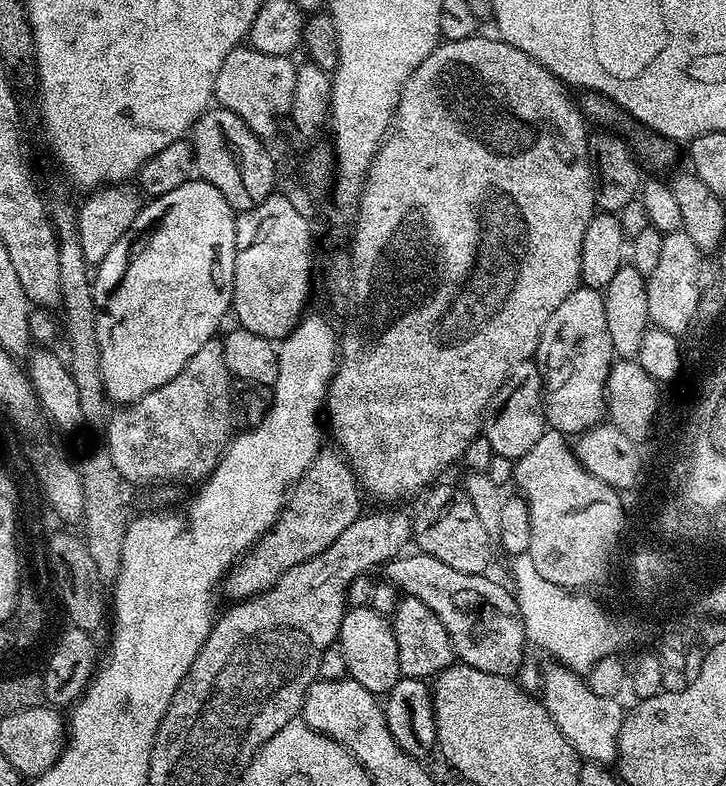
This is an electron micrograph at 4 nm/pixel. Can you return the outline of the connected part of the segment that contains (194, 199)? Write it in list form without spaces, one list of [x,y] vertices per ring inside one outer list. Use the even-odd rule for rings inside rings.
[[[193,178],[186,181],[178,190],[170,190],[170,194],[153,196],[141,207],[138,218],[114,242],[110,254],[102,258],[100,264],[95,265],[94,279],[92,282],[92,297],[96,303],[96,321],[98,322],[98,346],[101,354],[101,376],[104,383],[104,393],[109,401],[120,406],[127,406],[136,400],[142,399],[146,394],[158,390],[158,386],[166,386],[170,378],[174,378],[184,369],[186,362],[206,346],[217,335],[220,323],[224,320],[224,315],[229,315],[232,307],[232,291],[234,290],[234,258],[236,257],[236,217],[237,213],[222,198],[222,190],[218,190],[210,181]]]

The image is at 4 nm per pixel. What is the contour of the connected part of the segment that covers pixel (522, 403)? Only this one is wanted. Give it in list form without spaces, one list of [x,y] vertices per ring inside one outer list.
[[[531,359],[514,366],[506,382],[502,382],[500,389],[494,394],[484,414],[482,434],[486,442],[490,442],[497,457],[505,456],[509,462],[515,462],[522,459],[526,450],[530,450],[530,446],[538,442],[538,438],[542,438],[544,431],[544,379],[540,377],[540,365],[535,359]]]

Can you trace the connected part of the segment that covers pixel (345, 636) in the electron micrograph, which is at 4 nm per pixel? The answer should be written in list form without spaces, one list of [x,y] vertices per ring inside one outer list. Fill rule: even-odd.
[[[371,606],[347,609],[342,618],[338,643],[346,658],[348,676],[366,686],[366,690],[387,694],[402,679],[398,662],[398,642],[394,638],[389,617],[376,612]]]

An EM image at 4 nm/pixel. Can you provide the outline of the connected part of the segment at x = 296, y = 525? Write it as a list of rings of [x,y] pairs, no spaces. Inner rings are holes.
[[[325,447],[316,455],[314,462],[306,470],[306,474],[292,489],[286,506],[280,512],[274,526],[268,530],[266,535],[257,540],[255,548],[245,552],[239,561],[232,565],[223,581],[223,591],[228,591],[233,596],[231,598],[233,601],[247,600],[250,596],[256,596],[260,592],[272,588],[274,582],[278,582],[278,578],[282,578],[282,574],[286,574],[286,570],[314,558],[315,555],[322,554],[352,522],[362,515],[360,496],[362,497],[360,482],[348,461],[335,447]]]

